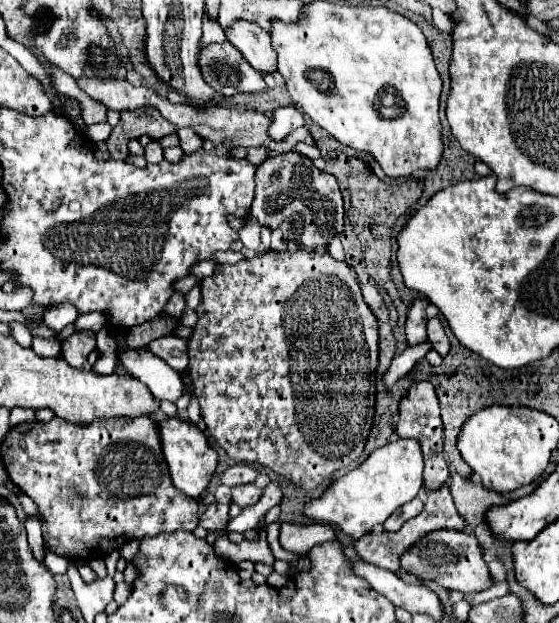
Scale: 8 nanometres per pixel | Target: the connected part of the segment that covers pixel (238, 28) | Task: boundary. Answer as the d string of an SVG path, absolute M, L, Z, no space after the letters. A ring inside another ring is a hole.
M239 19L225 31L227 41L259 71L259 73L271 73L275 71L277 53L271 47L269 33L257 27L257 23L245 23L245 19Z

